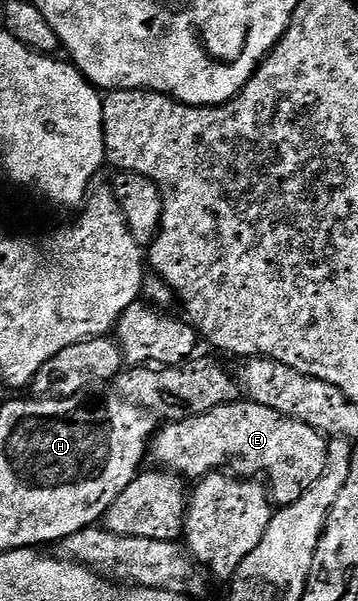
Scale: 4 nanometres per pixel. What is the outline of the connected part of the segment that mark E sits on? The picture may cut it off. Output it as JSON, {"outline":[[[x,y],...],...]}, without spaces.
{"outline":[[[235,401],[220,405],[208,413],[200,413],[183,418],[181,421],[167,423],[170,424],[163,431],[161,428],[153,436],[148,447],[149,454],[152,459],[154,455],[155,461],[158,462],[155,464],[159,468],[177,473],[187,480],[198,481],[204,475],[218,473],[223,469],[229,469],[238,477],[265,477],[268,480],[269,490],[272,492],[273,502],[285,505],[296,502],[322,476],[326,468],[327,440],[324,436],[300,421],[276,413],[276,409],[268,409],[268,405]]]}

